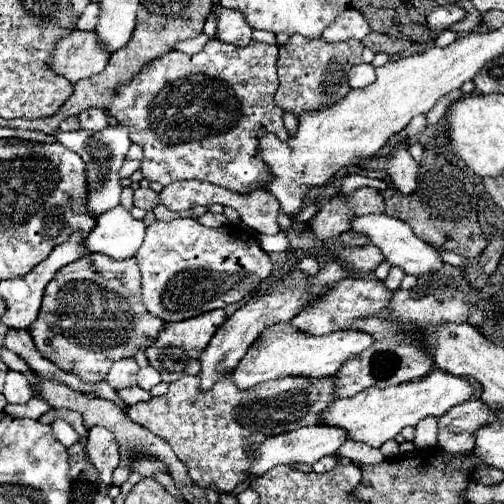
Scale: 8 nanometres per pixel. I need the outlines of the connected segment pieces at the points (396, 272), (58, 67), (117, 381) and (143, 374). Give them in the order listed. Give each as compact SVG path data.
M392 268L390 270L390 274L388 274L388 278L384 280L384 286L386 288L390 288L390 290L398 290L400 288L400 282L402 282L402 278L404 278L404 272L400 270L400 268Z
M74 30L56 44L52 56L48 58L48 66L58 76L76 84L82 78L98 74L108 64L108 58L110 54L96 42L96 32Z
M132 358L118 360L116 364L112 364L112 368L106 376L106 382L116 390L130 388L130 386L136 386L136 372L138 372L136 360L132 360Z
M146 366L146 368L140 368L138 372L138 386L144 388L144 390L152 390L156 384L160 384L162 378L160 374L152 368L152 366Z

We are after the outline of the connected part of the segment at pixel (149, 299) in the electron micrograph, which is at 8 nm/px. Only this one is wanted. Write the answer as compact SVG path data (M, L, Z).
M182 218L172 222L156 220L152 226L146 228L146 238L136 254L136 260L142 272L144 306L148 308L150 314L162 318L164 322L188 320L204 312L236 304L272 274L270 256L258 246L252 234L242 232L232 224L220 228L206 228L198 224L194 218Z

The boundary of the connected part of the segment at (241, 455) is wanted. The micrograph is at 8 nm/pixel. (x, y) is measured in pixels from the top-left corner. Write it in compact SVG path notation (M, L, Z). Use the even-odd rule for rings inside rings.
M230 374L222 376L220 382L210 390L210 392L202 392L198 388L198 378L196 376L184 376L176 382L170 384L168 394L160 396L160 398L152 398L148 402L140 402L128 408L128 418L136 424L140 424L142 428L150 430L152 434L156 434L158 438L166 440L174 454L178 456L180 462L186 464L188 474L192 478L194 484L208 488L210 484L214 484L218 490L230 492L234 490L240 482L244 482L246 478L246 468L250 466L250 456L248 456L248 446L252 444L260 444L270 436L276 434L284 434L302 426L310 426L318 422L320 412L326 410L326 406L334 400L332 394L332 380L330 376L326 378L278 378L278 380L270 380L264 384L258 384L250 390L240 390L236 388L236 384L232 382Z

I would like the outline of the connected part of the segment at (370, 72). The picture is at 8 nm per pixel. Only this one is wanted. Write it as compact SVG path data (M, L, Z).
M358 64L352 66L348 72L350 88L364 88L374 82L374 66L372 64Z

